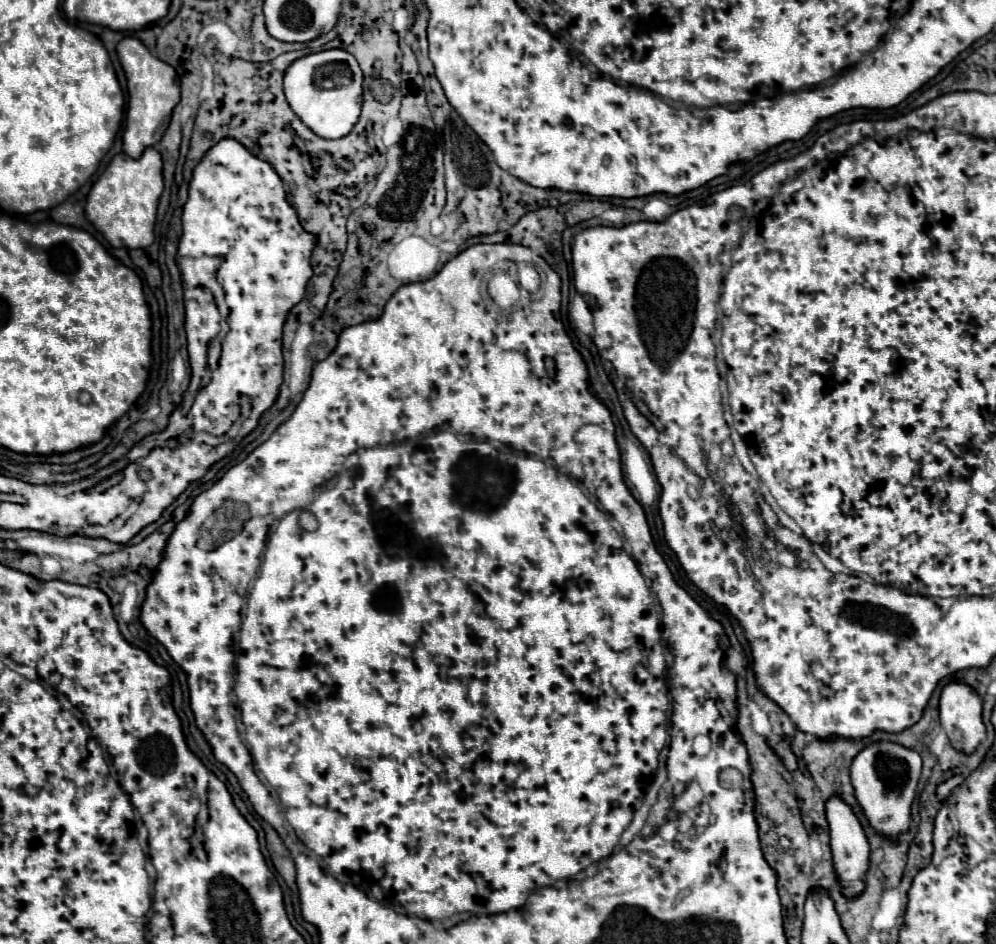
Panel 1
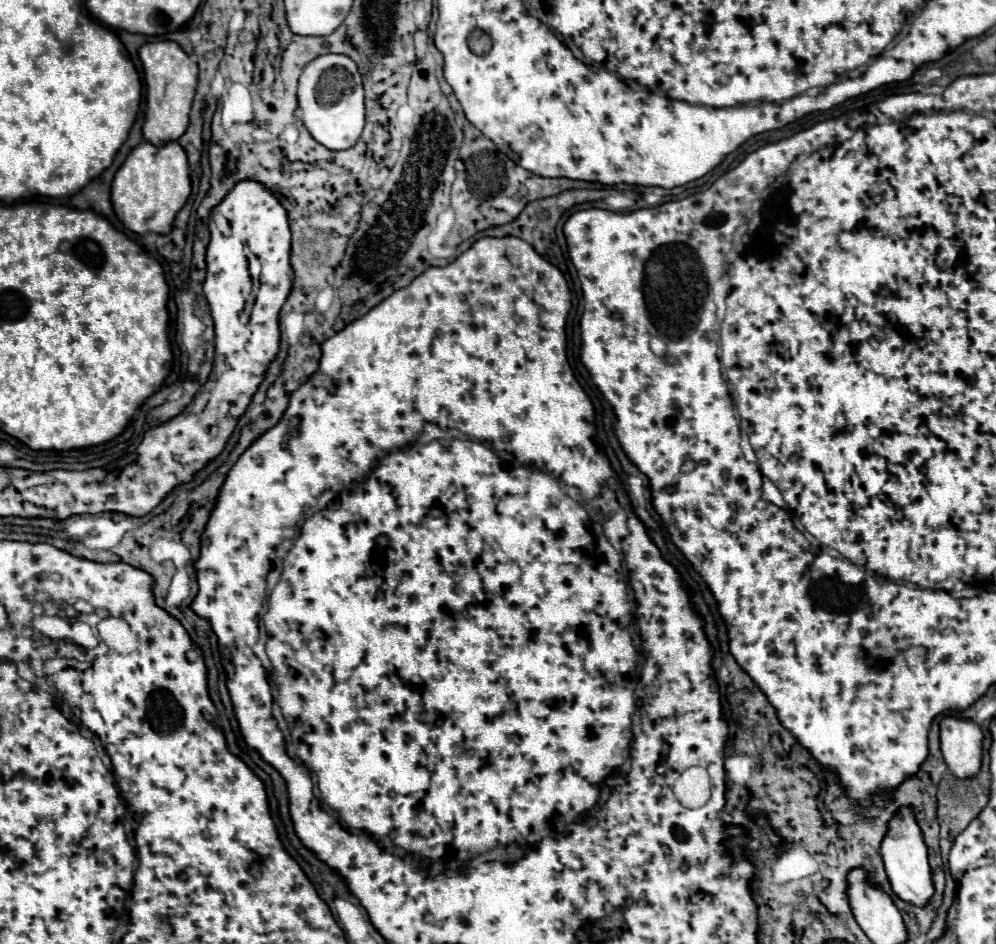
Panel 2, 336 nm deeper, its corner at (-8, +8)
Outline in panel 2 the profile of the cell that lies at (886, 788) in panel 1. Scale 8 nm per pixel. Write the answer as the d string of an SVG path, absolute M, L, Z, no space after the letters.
M901 808L901 812L889 822L889 834L885 836L881 844L881 854L885 860L885 872L893 892L911 906L917 906L917 908L927 906L935 894L935 888L931 880L931 868L927 862L927 846L923 842L923 834L913 818L911 808Z

